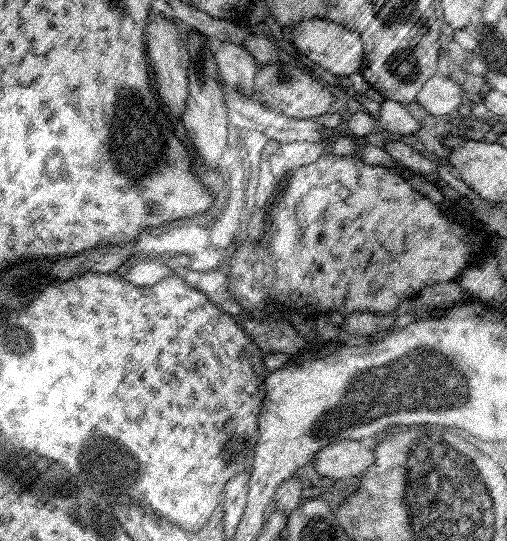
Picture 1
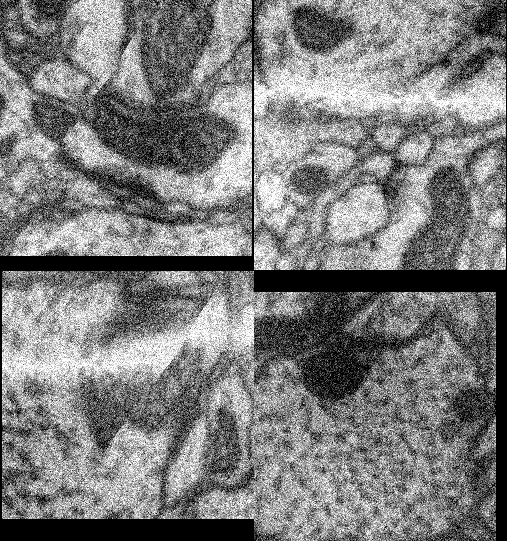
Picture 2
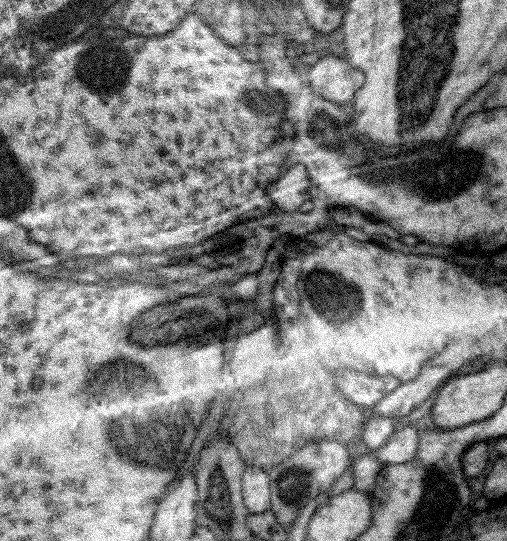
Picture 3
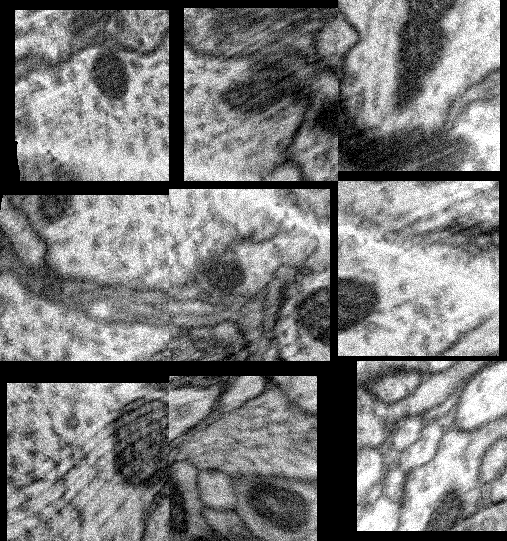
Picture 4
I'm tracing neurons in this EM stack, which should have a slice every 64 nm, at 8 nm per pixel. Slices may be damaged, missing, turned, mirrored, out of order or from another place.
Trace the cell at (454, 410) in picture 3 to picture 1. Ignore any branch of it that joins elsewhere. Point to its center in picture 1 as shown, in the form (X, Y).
(496, 173)

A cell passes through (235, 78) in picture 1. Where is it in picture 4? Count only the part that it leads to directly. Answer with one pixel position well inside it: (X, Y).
(214, 482)

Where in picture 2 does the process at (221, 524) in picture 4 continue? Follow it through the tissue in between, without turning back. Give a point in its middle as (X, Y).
(279, 221)

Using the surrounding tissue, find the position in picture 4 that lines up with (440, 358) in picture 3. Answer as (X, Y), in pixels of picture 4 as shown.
(454, 346)

